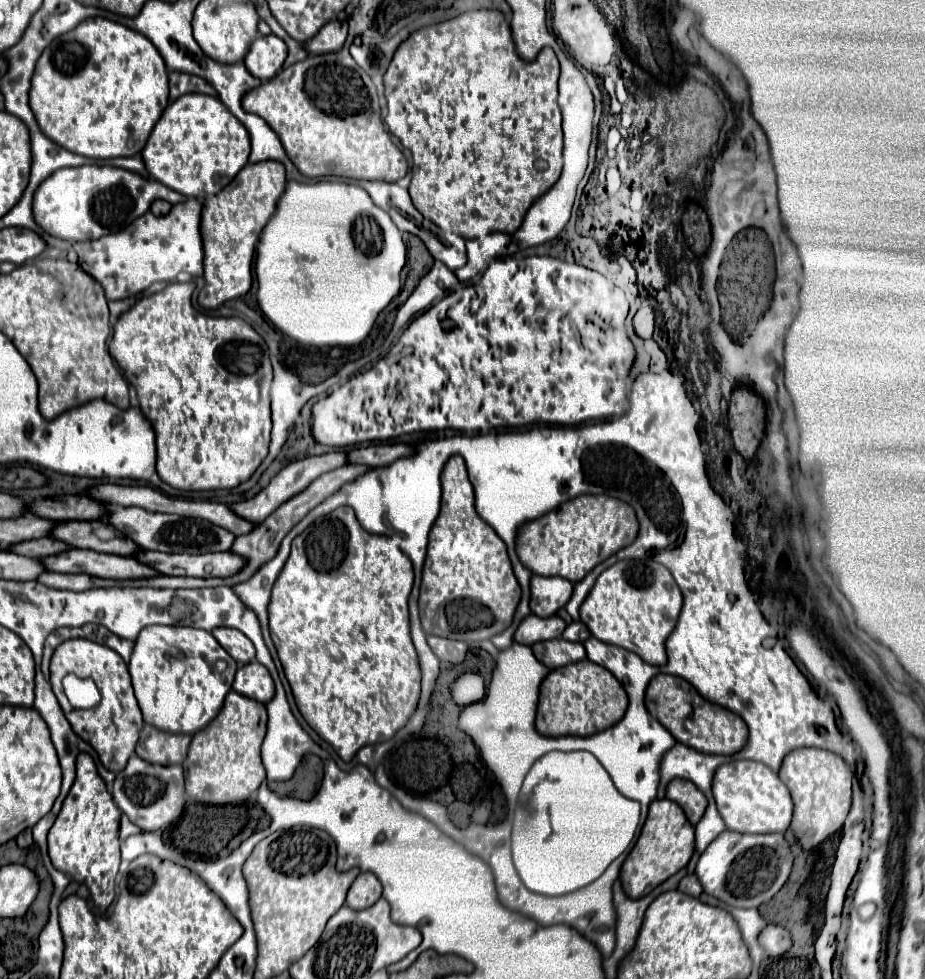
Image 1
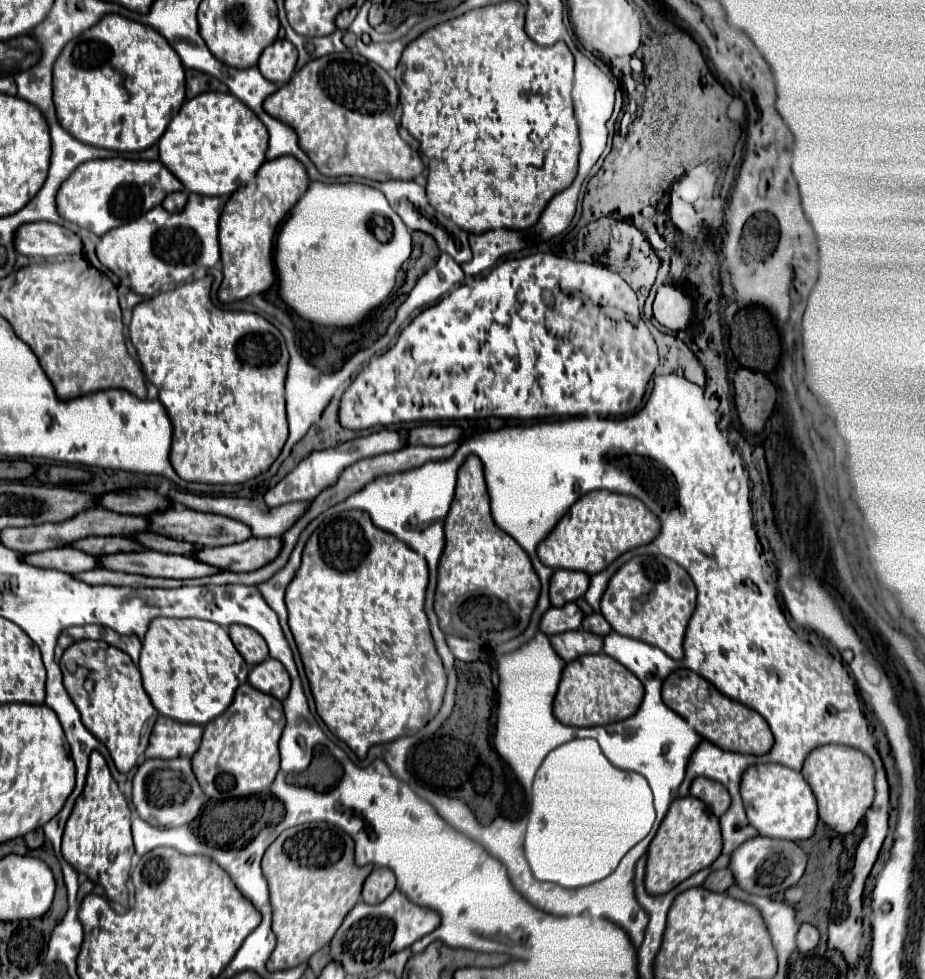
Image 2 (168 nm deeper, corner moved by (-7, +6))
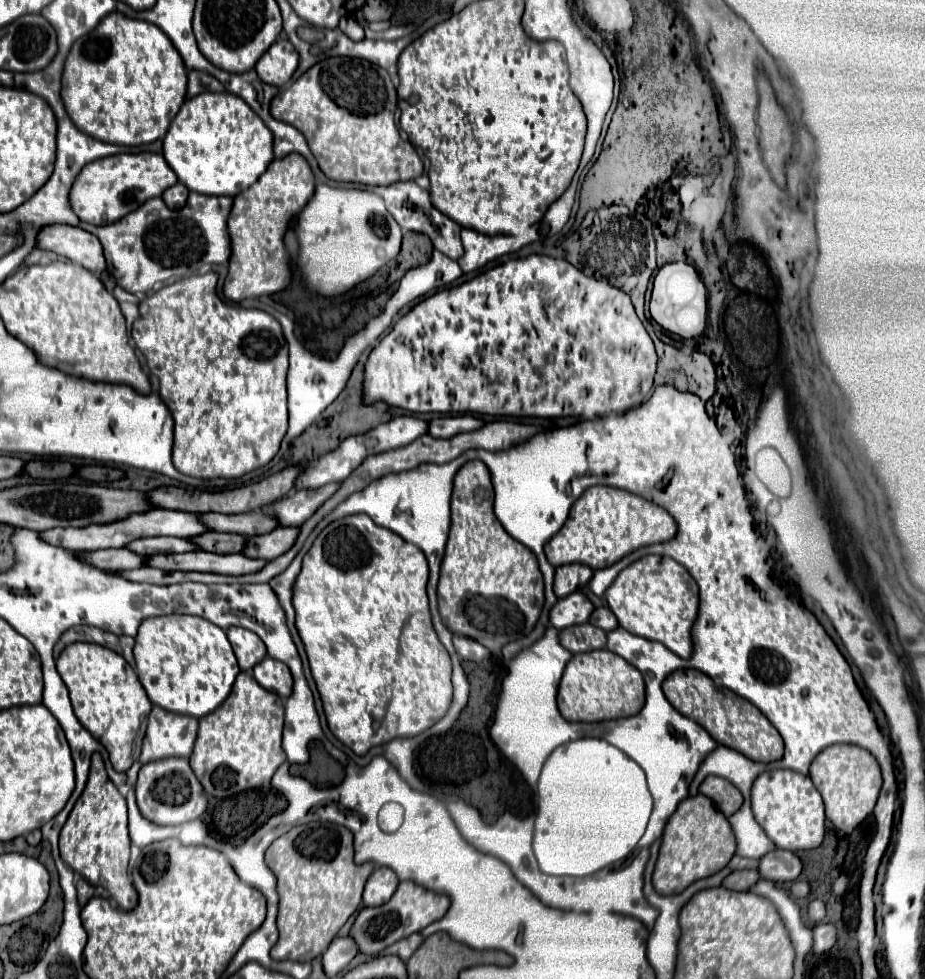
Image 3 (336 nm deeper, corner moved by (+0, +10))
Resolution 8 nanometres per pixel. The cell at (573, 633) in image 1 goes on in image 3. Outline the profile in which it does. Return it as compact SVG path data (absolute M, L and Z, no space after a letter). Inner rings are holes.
M597 608L597 610L591 614L589 622L591 622L593 626L599 626L599 628L603 628L605 632L609 632L609 630L615 630L615 628L619 626L619 622L617 622L615 614L613 614L609 608Z

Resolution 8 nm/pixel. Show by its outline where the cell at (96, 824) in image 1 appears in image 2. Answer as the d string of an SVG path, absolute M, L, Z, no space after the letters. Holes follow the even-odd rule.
M92 752L86 786L80 798L76 798L72 814L64 828L62 856L72 868L86 874L92 882L100 884L112 902L126 906L128 904L126 880L130 872L132 854L134 844L130 832L130 808L126 804L124 794L118 790L116 780L110 776L108 764L102 758L102 754Z

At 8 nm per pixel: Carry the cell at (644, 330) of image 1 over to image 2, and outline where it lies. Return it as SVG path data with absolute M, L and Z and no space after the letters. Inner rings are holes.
M662 286L654 300L654 318L670 330L684 330L692 320L692 300L676 286Z

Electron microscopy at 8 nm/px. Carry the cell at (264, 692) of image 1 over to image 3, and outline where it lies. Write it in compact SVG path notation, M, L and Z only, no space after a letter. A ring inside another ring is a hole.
M267 656L263 662L259 662L253 668L253 676L265 690L271 690L281 698L289 698L289 694L293 692L291 672L279 660L273 660L273 658Z

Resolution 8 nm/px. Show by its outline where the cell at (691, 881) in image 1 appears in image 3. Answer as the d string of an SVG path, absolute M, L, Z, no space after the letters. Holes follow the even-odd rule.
M737 870L725 878L723 886L731 888L731 890L749 890L759 880L761 880L761 876L757 870Z

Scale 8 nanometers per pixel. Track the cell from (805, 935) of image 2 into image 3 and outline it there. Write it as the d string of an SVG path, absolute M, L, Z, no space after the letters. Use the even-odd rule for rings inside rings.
M831 922L819 924L819 926L815 926L813 932L815 932L815 952L817 954L829 952L831 948L837 946L839 932L837 932L837 926L835 924L831 924Z

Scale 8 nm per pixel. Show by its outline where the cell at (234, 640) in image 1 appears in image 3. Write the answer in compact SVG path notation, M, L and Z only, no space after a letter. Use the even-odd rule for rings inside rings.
M229 628L227 630L227 638L235 650L235 656L239 660L239 668L251 670L257 662L261 662L267 656L267 648L261 642L261 638L257 634L253 634L251 630L245 628Z

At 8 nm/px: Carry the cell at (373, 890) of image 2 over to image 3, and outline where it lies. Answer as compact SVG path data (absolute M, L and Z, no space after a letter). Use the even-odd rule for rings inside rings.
M377 868L365 886L363 892L363 904L365 906L383 906L385 902L389 902L391 894L395 894L399 886L399 878L397 874L393 874L393 870L389 868Z

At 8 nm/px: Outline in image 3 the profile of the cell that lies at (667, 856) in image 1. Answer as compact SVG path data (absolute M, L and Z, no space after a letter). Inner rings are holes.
M703 794L689 796L679 804L677 812L669 818L665 826L659 860L653 872L653 886L659 894L681 894L681 890L691 886L695 880L709 878L723 870L733 858L735 850L737 842L733 838L733 828L729 826L729 820L717 810L713 800Z

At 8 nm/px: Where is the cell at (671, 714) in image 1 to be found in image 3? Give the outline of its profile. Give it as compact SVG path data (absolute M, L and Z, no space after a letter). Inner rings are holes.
M699 670L675 672L663 682L663 692L667 700L673 704L673 708L677 708L683 716L689 716L691 720L701 724L719 744L729 746L755 762L769 764L781 760L785 746L777 728L761 714L757 706L749 704L745 698L737 696L731 690L717 688L707 674Z

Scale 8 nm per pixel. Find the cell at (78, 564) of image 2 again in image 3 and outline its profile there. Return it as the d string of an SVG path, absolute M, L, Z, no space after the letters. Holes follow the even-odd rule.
M125 548L83 552L83 558L95 566L101 566L103 570L135 570L135 568L147 566L147 556L133 554L131 550L125 550Z

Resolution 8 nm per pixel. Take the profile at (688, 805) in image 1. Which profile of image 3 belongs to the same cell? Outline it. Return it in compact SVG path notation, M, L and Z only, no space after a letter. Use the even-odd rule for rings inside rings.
M707 776L703 780L699 792L709 796L725 816L735 814L741 808L741 802L743 802L741 792L729 780L719 778L719 776Z

